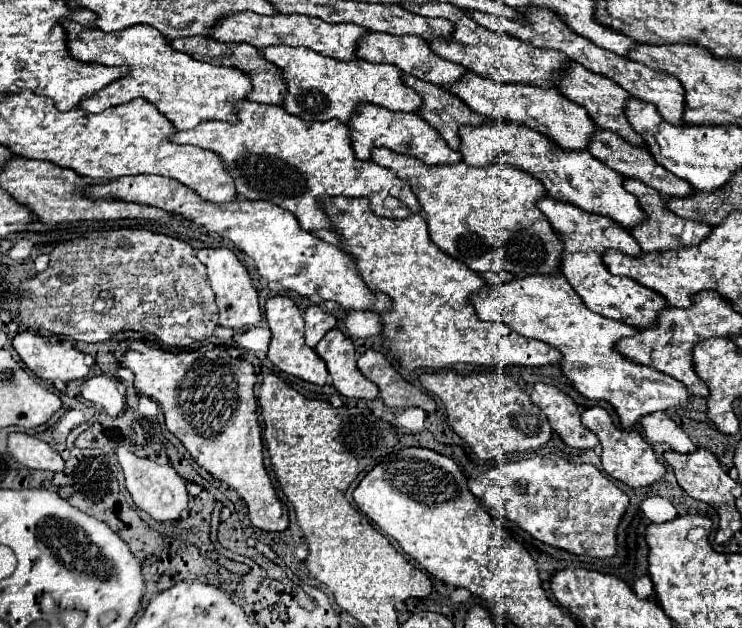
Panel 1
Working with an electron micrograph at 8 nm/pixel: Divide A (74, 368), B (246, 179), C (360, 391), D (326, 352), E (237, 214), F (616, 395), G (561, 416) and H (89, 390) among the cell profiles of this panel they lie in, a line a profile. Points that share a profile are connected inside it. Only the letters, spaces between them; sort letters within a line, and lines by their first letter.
A
B
C D
E
F
G
H

